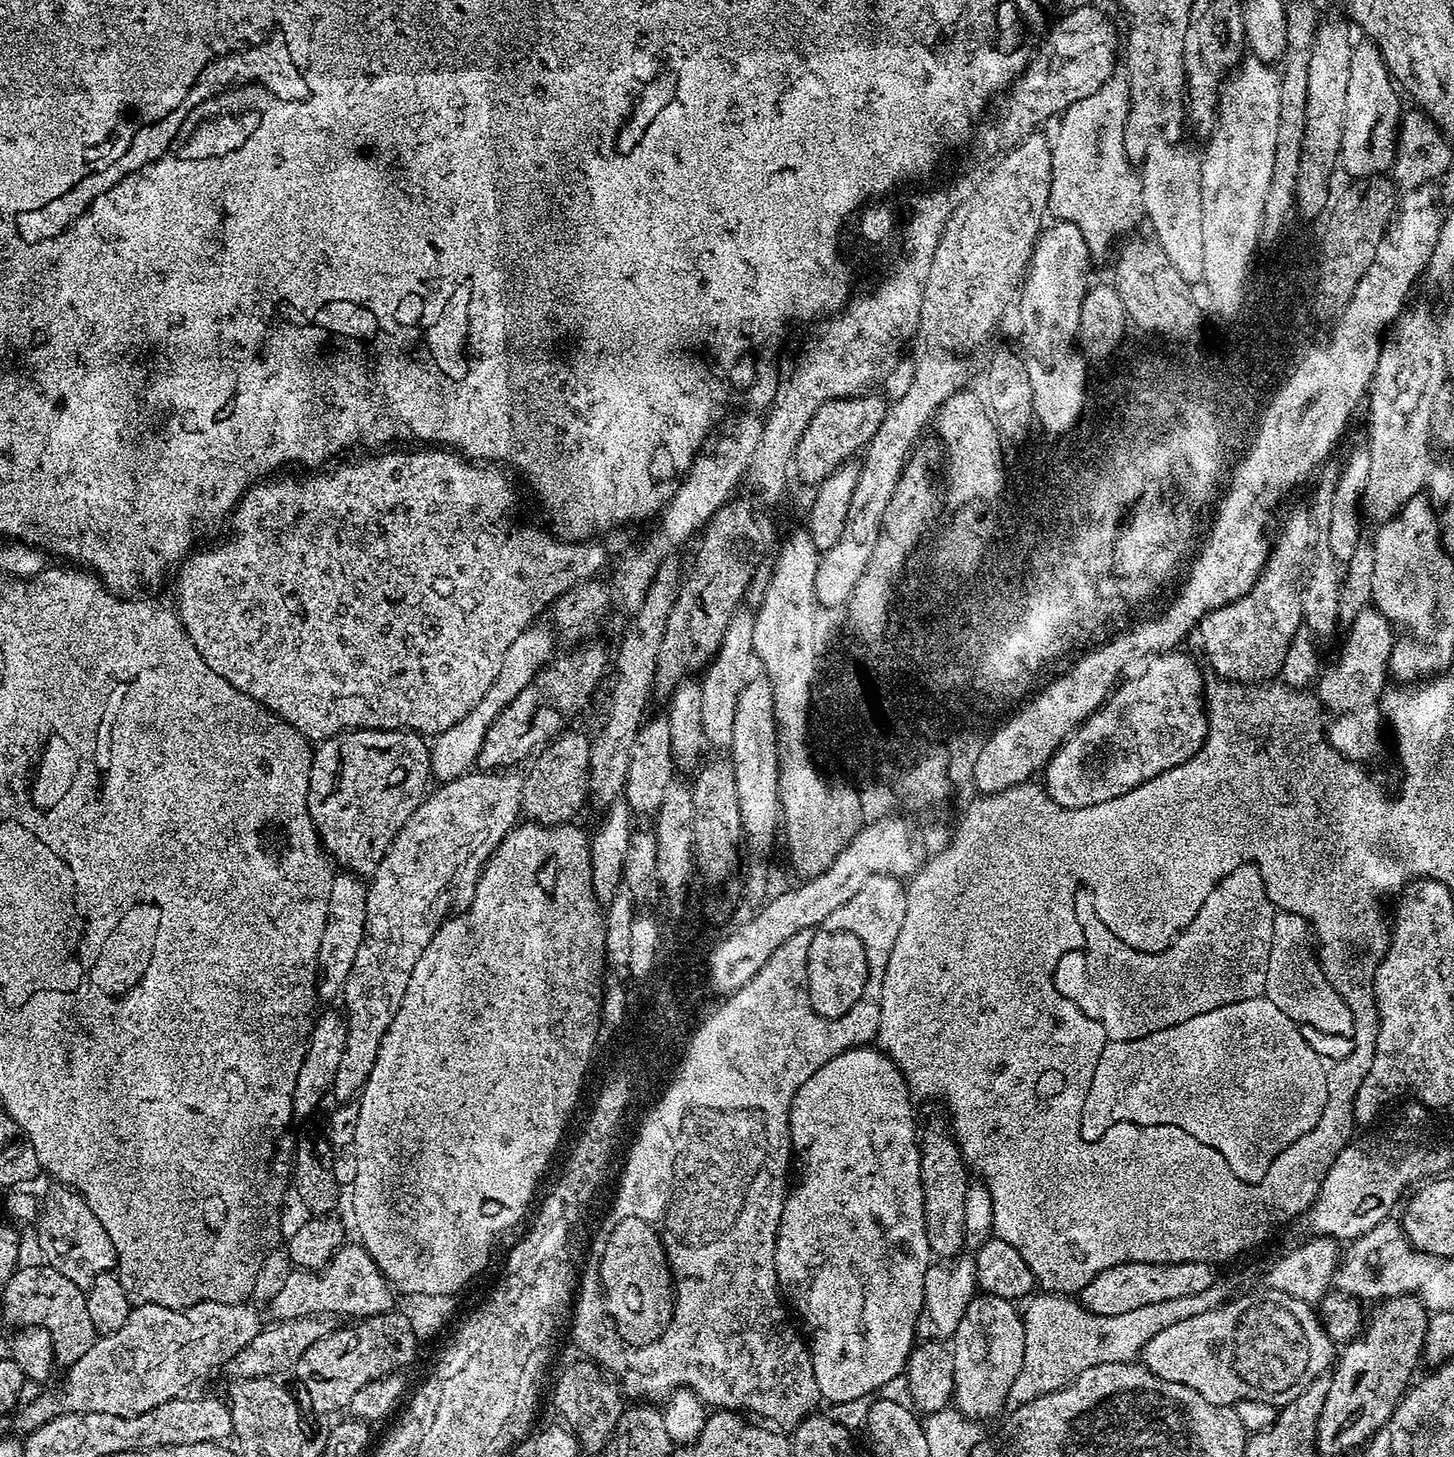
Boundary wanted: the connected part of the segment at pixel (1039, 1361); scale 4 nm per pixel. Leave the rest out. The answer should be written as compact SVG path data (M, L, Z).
M1206 1291L1198 1293L1196 1296L1166 1300L1164 1301L1164 1308L1156 1308L1156 1312L1152 1312L1152 1308L1144 1304L1141 1306L1144 1312L1140 1312L1140 1320L1136 1320L1136 1324L1128 1324L1128 1328L1132 1328L1132 1332L1124 1332L1124 1313L1114 1314L1116 1320L1109 1320L1109 1318L1107 1320L1096 1320L1096 1324L1092 1324L1092 1328L1088 1328L1088 1324L1084 1324L1084 1316L1089 1309L1085 1308L1077 1299L1073 1297L1070 1299L1060 1294L1033 1295L1027 1301L1029 1304L1026 1310L1023 1309L1022 1312L1024 1357L1022 1358L1022 1370L1018 1370L1018 1378L1014 1378L1014 1386L1008 1395L1008 1404L1015 1406L1034 1402L1034 1398L1045 1396L1062 1386L1066 1386L1071 1380L1075 1380L1078 1374L1082 1374L1082 1370L1090 1370L1090 1366L1098 1366L1102 1362L1113 1364L1114 1362L1135 1361L1141 1355L1144 1344L1150 1342L1150 1338L1154 1338L1154 1334L1158 1334L1158 1330L1162 1330L1174 1322L1182 1322L1194 1314L1207 1312L1209 1308L1213 1307L1212 1295L1211 1291Z

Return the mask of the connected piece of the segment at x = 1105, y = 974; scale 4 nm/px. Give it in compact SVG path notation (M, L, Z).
M1251 862L1239 864L1216 883L1216 887L1200 901L1198 914L1194 914L1192 921L1175 933L1172 943L1161 952L1142 952L1134 946L1126 946L1126 942L1122 942L1122 938L1102 922L1102 918L1098 918L1091 896L1079 895L1074 911L1082 928L1086 967L1088 972L1092 972L1096 992L1100 992L1100 1008L1104 1008L1102 1026L1109 1040L1126 1042L1144 1038L1146 1034L1154 1034L1154 1030L1206 1014L1206 1010L1218 1010L1218 1006L1230 1006L1230 1002L1246 1002L1265 995L1270 942L1278 910L1270 902L1262 876Z

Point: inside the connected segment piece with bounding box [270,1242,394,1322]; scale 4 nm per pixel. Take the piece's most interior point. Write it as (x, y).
(301, 1295)

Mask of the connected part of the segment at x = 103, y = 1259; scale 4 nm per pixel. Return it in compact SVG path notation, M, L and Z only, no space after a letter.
M52 1186L56 1188L52 1188L48 1193L45 1194L44 1200L42 1196L42 1203L38 1208L38 1215L34 1221L34 1229L36 1228L37 1236L36 1236L36 1244L40 1247L40 1252L44 1255L43 1263L47 1265L49 1268L53 1268L58 1271L59 1274L62 1274L63 1277L70 1279L71 1282L74 1282L78 1285L80 1289L87 1290L91 1287L93 1282L99 1275L102 1275L103 1272L112 1272L113 1269L117 1267L118 1257L116 1255L116 1251L114 1250L114 1242L110 1242L110 1234L106 1234L106 1230L101 1226L98 1222L98 1218L94 1218L94 1214L90 1210L88 1203L84 1201L84 1199L80 1196L80 1193L73 1192L71 1188L67 1186Z

